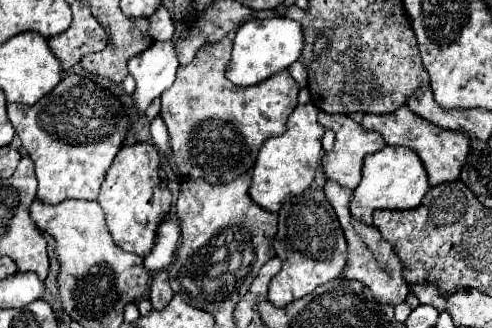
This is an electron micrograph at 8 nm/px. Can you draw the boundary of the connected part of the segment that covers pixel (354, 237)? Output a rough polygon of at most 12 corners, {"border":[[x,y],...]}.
{"border":[[327,181],[349,245],[343,277],[381,303],[405,301],[401,259],[375,227],[349,213],[353,191]]}

